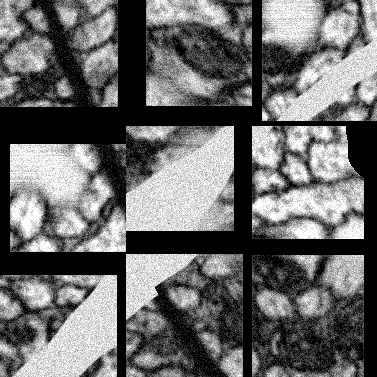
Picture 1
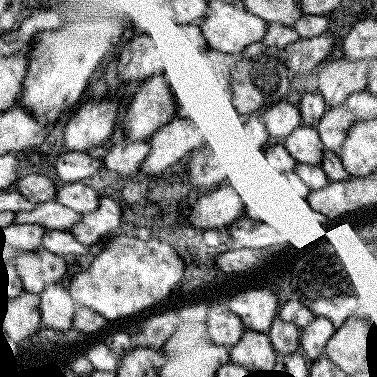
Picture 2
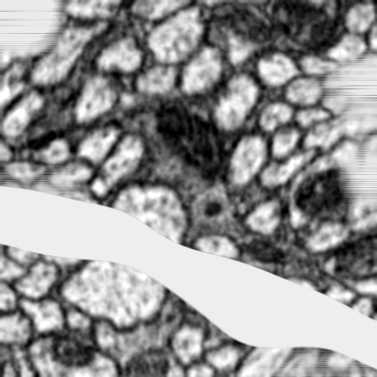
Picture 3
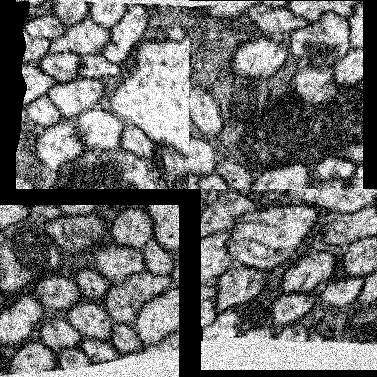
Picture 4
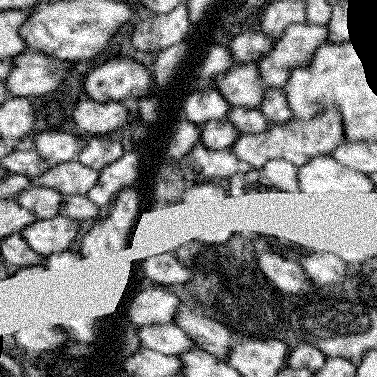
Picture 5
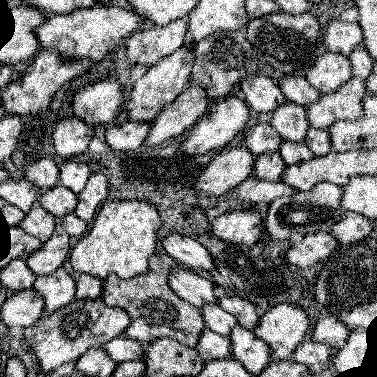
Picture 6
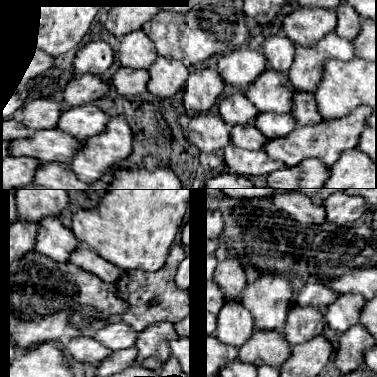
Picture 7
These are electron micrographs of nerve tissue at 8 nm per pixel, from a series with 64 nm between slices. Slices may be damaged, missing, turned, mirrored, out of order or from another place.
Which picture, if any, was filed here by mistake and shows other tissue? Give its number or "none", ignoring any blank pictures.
none

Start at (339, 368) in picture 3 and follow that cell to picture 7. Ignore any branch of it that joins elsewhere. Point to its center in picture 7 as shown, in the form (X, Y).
(345, 312)

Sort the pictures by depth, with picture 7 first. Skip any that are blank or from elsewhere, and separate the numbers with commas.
7, 2, 4, 5, 1, 6, 3

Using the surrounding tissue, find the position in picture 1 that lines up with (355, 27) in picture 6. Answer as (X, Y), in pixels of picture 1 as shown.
(363, 18)

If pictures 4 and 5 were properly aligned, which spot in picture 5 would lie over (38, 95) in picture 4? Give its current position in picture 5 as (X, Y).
(7, 230)

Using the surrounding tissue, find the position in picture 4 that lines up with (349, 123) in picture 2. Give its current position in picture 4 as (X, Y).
(133, 297)

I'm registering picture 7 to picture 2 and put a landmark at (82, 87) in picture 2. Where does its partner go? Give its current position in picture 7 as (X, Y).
(88, 33)

